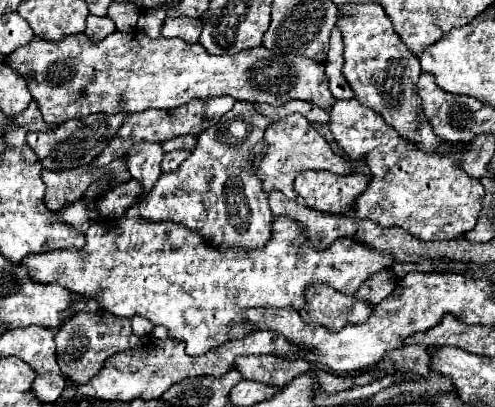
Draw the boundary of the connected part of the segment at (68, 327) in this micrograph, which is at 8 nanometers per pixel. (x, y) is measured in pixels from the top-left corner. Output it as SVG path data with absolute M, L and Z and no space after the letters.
M104 310L82 312L82 314L68 318L56 332L56 360L66 380L74 388L78 388L86 384L88 380L92 380L102 370L106 358L110 358L112 354L124 352L128 348L134 348L138 342L140 338L132 332L128 318L120 318Z

